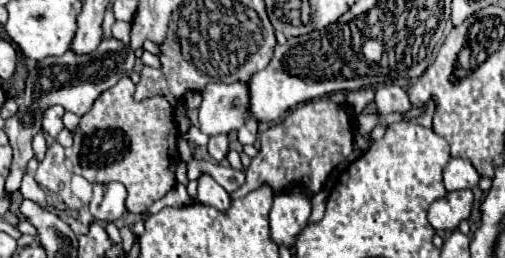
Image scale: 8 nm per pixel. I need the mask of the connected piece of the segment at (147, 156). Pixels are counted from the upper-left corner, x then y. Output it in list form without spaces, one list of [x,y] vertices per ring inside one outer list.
[[[125,74],[113,88],[105,90],[93,108],[81,118],[73,132],[73,146],[69,150],[69,162],[73,174],[87,178],[89,182],[121,182],[127,188],[125,206],[129,212],[141,214],[155,200],[163,198],[175,186],[173,158],[177,154],[177,122],[173,108],[163,96],[153,96],[143,102],[133,100],[135,84]]]

